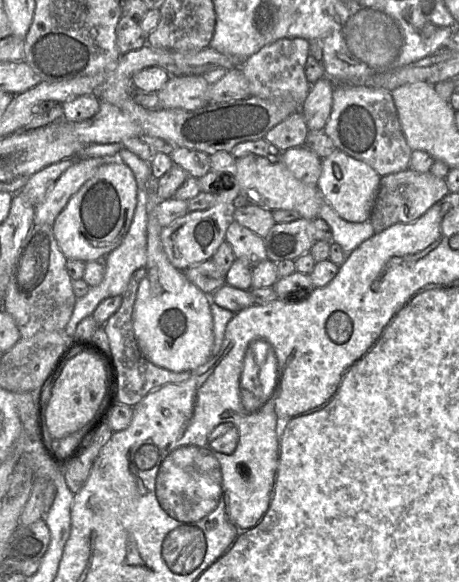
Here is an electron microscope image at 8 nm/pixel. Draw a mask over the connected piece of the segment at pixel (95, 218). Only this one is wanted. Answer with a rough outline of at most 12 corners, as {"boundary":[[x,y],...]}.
{"boundary":[[109,160],[52,231],[68,260],[104,260],[137,205],[131,169]]}

